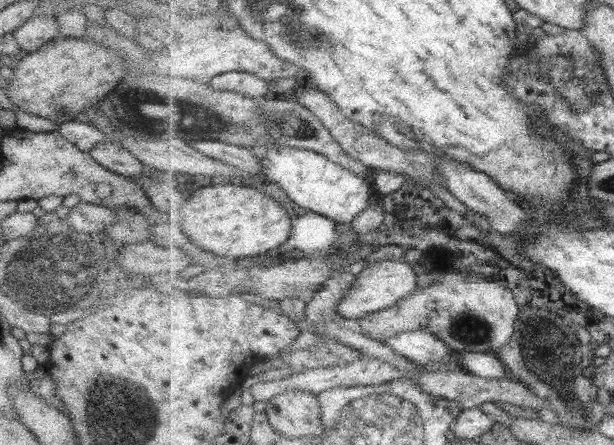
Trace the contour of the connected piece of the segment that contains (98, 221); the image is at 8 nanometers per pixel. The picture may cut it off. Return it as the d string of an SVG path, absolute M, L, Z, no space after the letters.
M81 201L70 209L65 220L78 233L103 232L105 226L111 226L118 221L113 210L105 206L95 206Z

